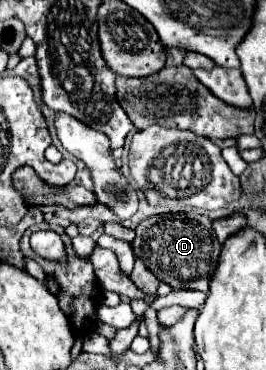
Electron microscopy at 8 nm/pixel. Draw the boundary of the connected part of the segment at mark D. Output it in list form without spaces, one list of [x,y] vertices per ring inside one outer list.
[[[195,211],[153,215],[141,221],[135,233],[135,257],[143,259],[147,269],[157,279],[169,283],[173,289],[197,289],[203,293],[209,291],[209,281],[217,269],[219,259],[219,243],[209,217],[203,217]]]

